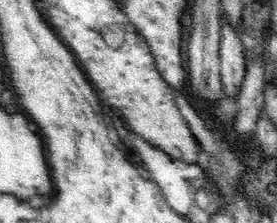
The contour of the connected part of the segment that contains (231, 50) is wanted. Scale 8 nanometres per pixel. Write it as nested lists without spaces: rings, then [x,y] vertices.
[[[225,22],[220,30],[219,60],[222,92],[234,98],[240,91],[246,70],[246,56],[235,30]]]

